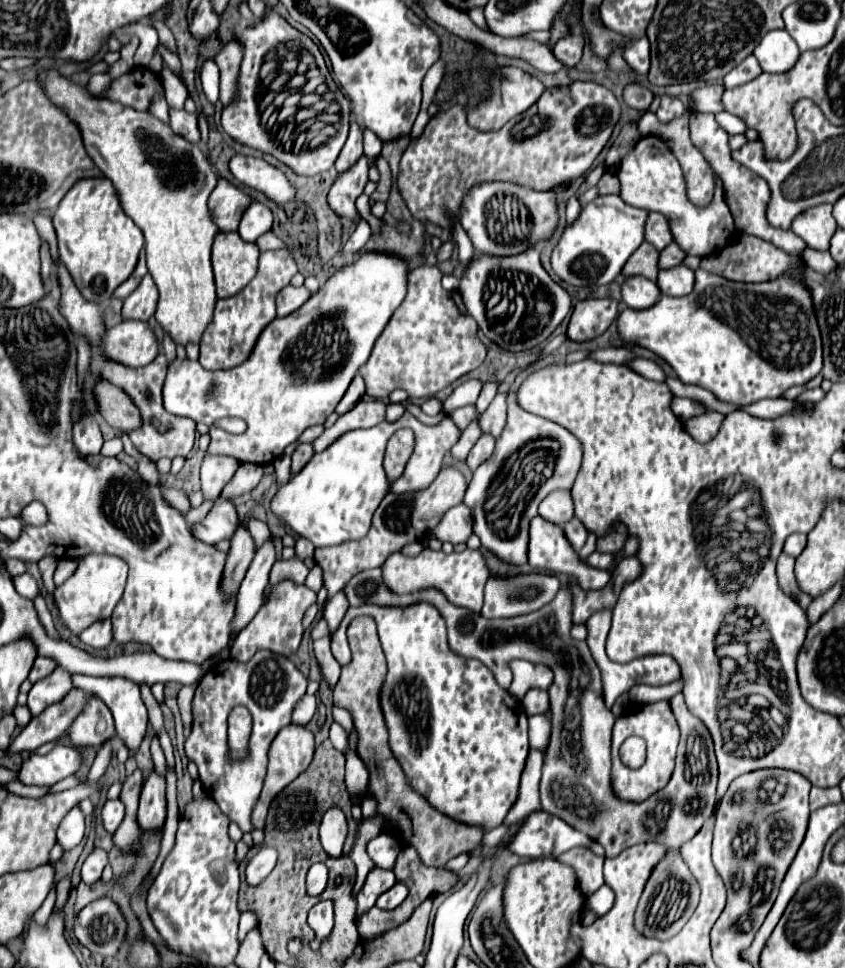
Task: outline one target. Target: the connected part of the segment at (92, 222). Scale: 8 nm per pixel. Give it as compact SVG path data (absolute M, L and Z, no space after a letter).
M81 179L79 183L75 183L75 187L65 195L61 205L57 207L53 215L53 225L59 239L59 257L69 269L81 295L91 303L107 303L113 291L133 273L139 251L143 249L143 231L121 209L113 183L109 179Z

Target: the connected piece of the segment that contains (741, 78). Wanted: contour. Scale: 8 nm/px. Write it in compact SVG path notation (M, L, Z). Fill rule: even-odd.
M749 55L743 63L739 63L733 71L729 71L725 75L725 89L733 89L737 85L745 85L749 81L753 81L755 77L759 77L763 71L757 63L757 59L753 55Z

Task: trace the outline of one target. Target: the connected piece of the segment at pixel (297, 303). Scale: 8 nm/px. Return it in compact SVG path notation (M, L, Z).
M287 285L287 287L277 295L277 315L279 315L279 317L285 317L285 315L297 311L309 297L311 297L311 293L309 293L305 287Z

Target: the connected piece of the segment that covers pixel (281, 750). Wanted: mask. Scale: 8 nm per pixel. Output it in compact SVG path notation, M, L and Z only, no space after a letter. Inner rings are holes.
M287 725L283 727L277 737L273 739L271 747L269 747L269 769L267 769L267 777L265 777L265 785L263 785L263 791L261 791L261 797L253 809L253 815L251 815L251 823L255 829L263 829L265 825L265 817L267 817L267 809L269 809L269 803L273 801L273 797L283 789L287 787L295 777L299 777L311 763L313 759L313 751L315 751L315 741L313 741L313 733L307 731L305 727L295 727L295 725Z

